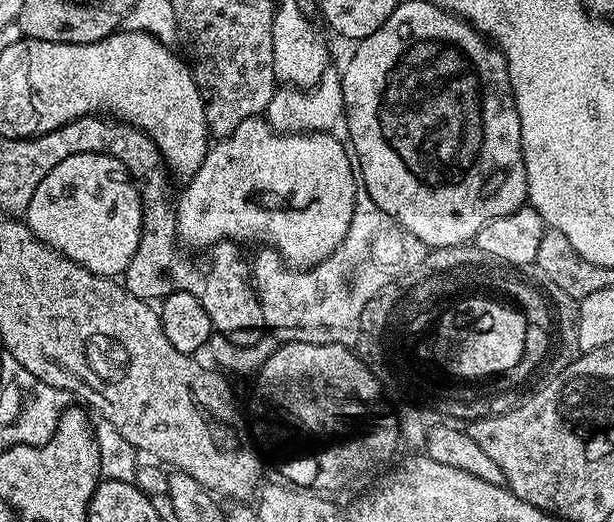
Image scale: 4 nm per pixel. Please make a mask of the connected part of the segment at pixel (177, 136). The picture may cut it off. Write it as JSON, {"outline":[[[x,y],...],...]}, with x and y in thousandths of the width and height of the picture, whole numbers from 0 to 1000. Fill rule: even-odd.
{"outline":[[[192,57],[166,77],[148,77],[142,84],[111,84],[94,77],[47,77],[44,111],[47,115],[47,163],[50,197],[64,226],[68,247],[86,253],[109,234],[130,222],[171,218],[179,215],[182,228],[230,245],[259,280],[262,301],[269,305],[270,324],[283,339],[306,341],[331,318],[334,297],[344,282],[344,262],[334,197],[321,159],[314,155],[314,132],[300,113],[282,102],[274,84],[264,84],[243,61]]]}

